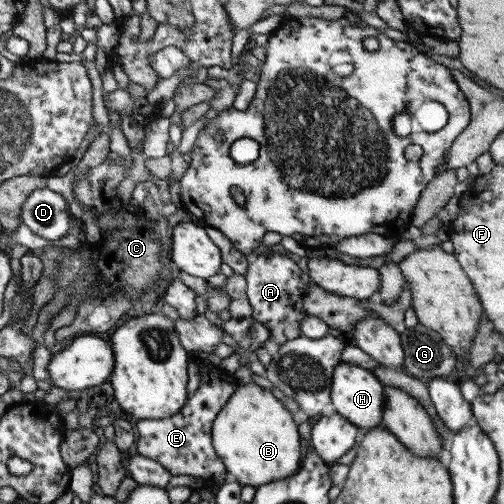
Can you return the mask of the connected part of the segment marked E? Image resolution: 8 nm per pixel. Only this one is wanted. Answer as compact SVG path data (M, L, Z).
M209 358L197 359L195 363L197 376L200 376L199 387L177 413L164 419L133 421L136 435L133 452L161 464L171 476L193 476L204 480L204 485L222 485L230 478L213 450L210 428L215 415L233 394L233 390L238 388L238 384L233 375L221 371Z

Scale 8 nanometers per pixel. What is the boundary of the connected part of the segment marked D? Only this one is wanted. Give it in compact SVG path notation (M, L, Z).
M47 188L34 189L21 204L21 224L46 241L57 241L69 232L65 199Z

